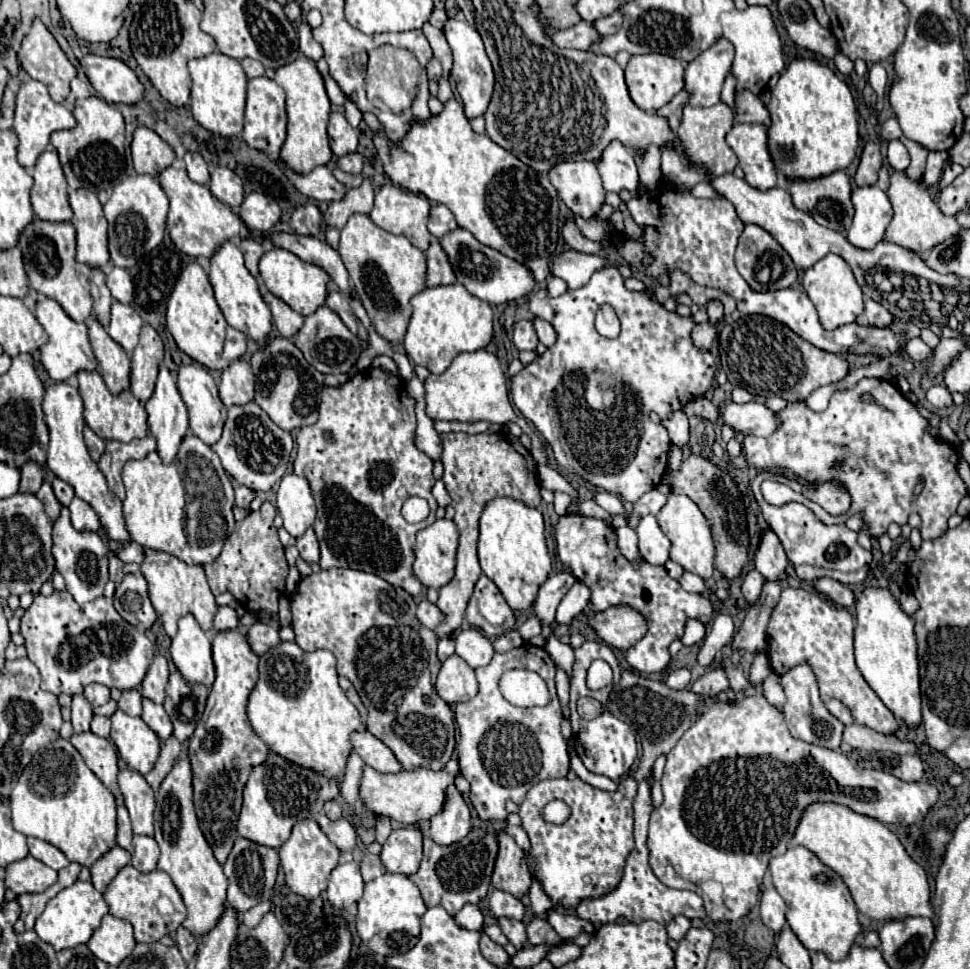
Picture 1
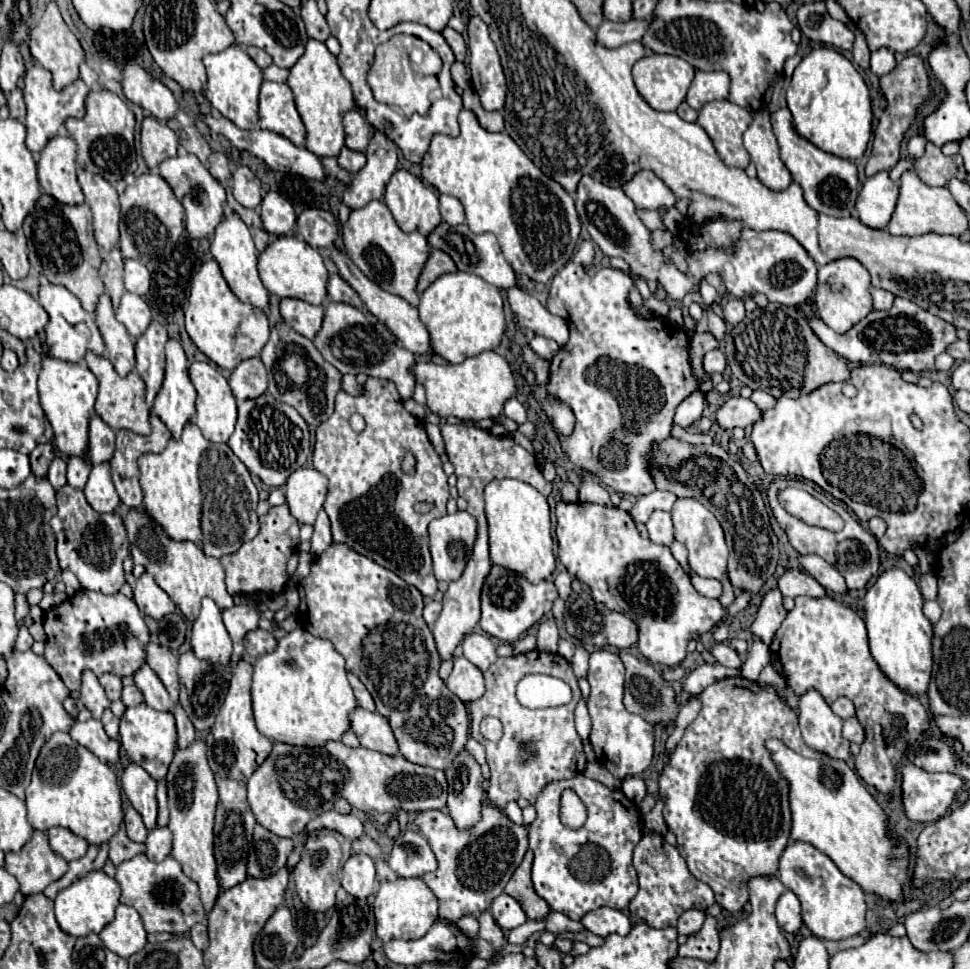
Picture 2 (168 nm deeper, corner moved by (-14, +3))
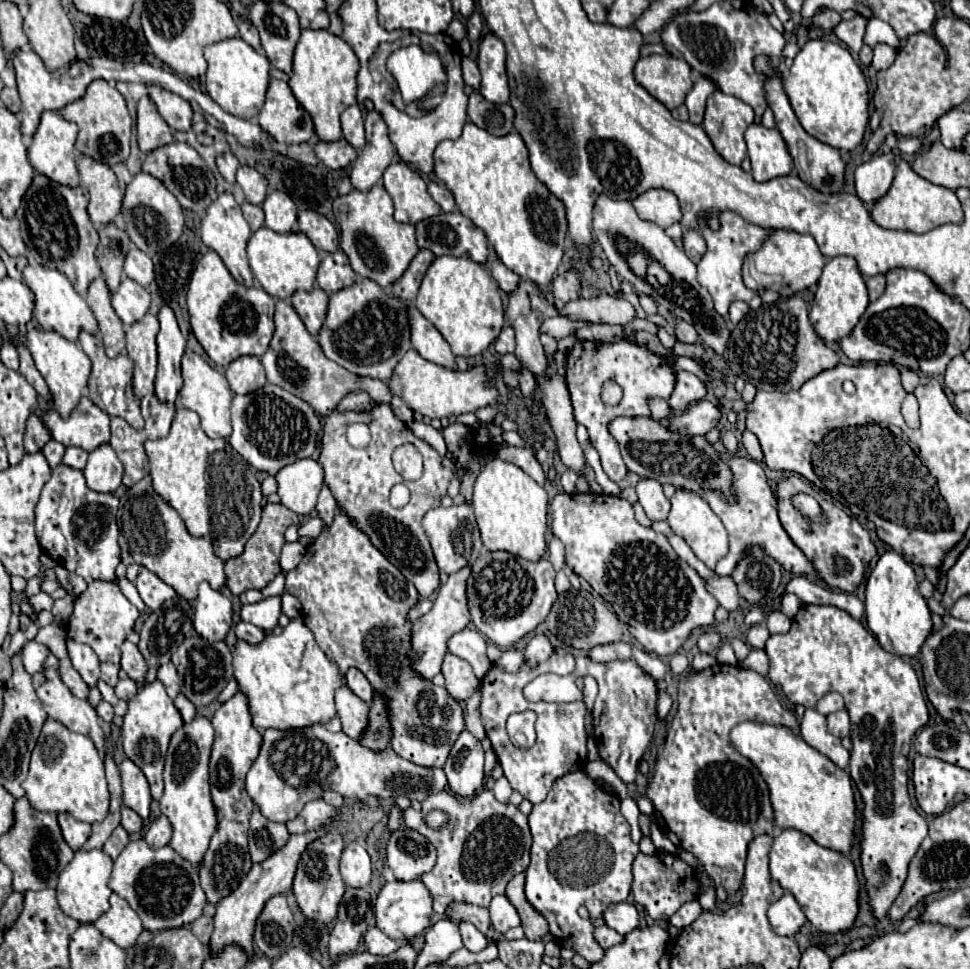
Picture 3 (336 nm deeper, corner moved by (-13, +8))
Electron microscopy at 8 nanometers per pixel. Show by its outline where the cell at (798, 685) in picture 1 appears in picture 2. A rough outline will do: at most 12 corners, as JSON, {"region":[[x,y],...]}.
{"region":[[818,690],[800,696],[798,720],[810,748],[850,758],[844,720]]}

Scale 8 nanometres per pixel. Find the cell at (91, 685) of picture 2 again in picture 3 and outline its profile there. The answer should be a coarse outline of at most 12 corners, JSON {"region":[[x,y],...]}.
{"region":[[69,637],[67,653],[89,687],[99,679],[99,657]]}

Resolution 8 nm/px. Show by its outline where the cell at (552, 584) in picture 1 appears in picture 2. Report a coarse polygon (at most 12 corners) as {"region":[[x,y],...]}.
{"region":[[554,620],[540,622],[538,650],[558,648],[558,626]]}

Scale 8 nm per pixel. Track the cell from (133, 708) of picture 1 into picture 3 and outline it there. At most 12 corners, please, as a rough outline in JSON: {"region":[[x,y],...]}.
{"region":[[123,679],[115,685],[119,699],[133,699],[137,695],[137,683]]}

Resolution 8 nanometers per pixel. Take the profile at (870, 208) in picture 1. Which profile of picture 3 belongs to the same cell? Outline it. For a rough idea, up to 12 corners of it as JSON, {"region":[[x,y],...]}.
{"region":[[873,157],[855,169],[861,201],[883,197],[895,175],[895,159]]}

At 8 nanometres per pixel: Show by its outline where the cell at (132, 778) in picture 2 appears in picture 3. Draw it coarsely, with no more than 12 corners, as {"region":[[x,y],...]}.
{"region":[[119,765],[123,803],[149,817],[149,785],[139,767]]}

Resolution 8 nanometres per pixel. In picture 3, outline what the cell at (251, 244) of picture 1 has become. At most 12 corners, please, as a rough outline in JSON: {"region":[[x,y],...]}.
{"region":[[241,201],[251,231],[263,227],[265,213],[259,205]]}

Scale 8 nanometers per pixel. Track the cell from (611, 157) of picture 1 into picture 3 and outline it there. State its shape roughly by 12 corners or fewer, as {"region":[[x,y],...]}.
{"region":[[665,189],[633,201],[641,219],[661,229],[681,221],[679,201]]}

